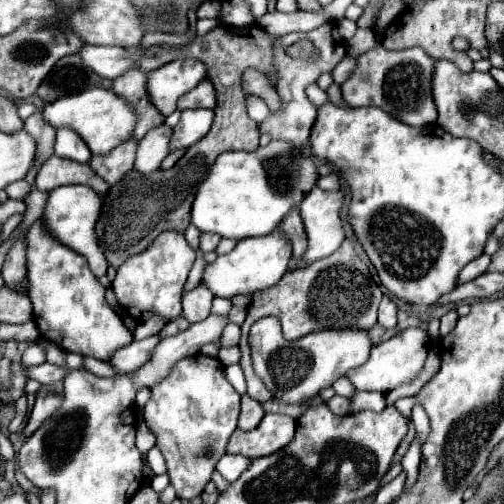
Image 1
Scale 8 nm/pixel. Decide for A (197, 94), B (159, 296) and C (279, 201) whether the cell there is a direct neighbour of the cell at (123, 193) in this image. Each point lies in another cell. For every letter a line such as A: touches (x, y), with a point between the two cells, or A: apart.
A: touches (214, 90)
B: touches (150, 243)
C: touches (209, 170)

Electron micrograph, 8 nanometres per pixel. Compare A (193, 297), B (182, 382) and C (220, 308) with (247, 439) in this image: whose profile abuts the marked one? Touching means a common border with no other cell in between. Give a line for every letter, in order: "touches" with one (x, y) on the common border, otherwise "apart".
A: apart
B: touches (229, 438)
C: apart

